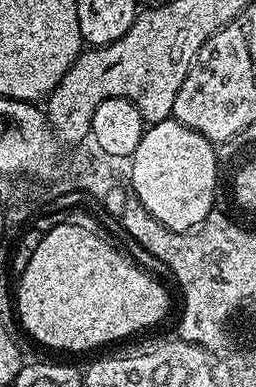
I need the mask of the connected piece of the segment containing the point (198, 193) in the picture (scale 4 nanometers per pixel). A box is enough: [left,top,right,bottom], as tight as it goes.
[129,118,221,231]

